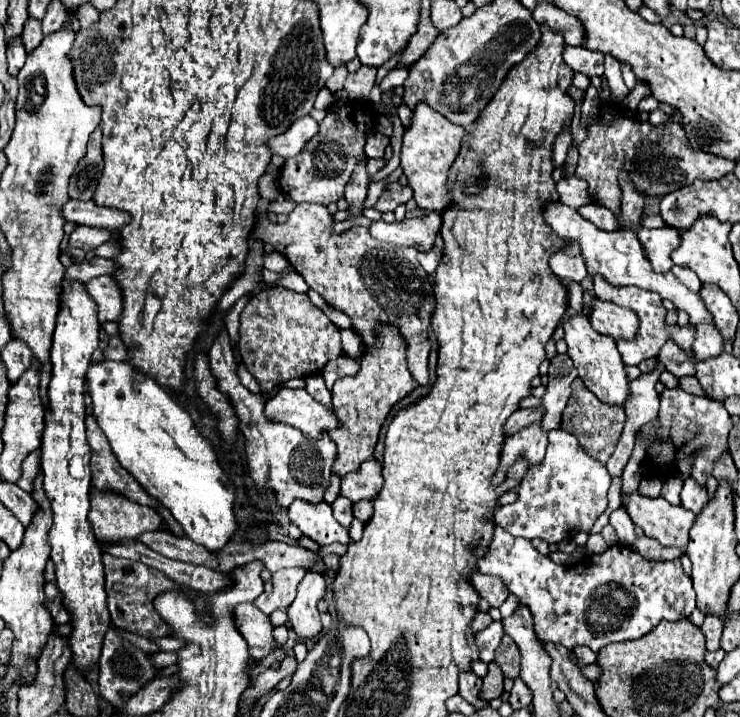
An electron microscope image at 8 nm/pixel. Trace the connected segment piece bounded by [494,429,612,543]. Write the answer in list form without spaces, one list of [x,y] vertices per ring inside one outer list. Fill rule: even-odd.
[[[552,431],[546,447],[546,457],[540,465],[528,469],[520,487],[518,499],[496,511],[494,521],[514,537],[540,537],[548,543],[560,543],[576,537],[580,531],[590,533],[594,521],[608,507],[610,475],[602,463],[582,451],[578,439],[568,431]]]

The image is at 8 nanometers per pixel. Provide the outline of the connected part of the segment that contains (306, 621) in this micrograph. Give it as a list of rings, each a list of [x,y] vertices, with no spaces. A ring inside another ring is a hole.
[[[308,571],[298,585],[298,595],[288,607],[290,625],[300,639],[318,637],[322,631],[318,601],[326,595],[326,581],[322,573]]]

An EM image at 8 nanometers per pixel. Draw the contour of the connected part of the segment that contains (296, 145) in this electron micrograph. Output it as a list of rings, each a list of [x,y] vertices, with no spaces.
[[[306,115],[296,119],[288,131],[284,131],[282,135],[276,135],[268,141],[268,149],[272,153],[282,153],[282,157],[294,157],[302,151],[302,147],[308,143],[308,139],[312,139],[318,133],[316,129],[316,121]]]

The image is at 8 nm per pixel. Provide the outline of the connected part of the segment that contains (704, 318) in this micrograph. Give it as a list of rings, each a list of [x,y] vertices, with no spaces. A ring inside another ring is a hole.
[[[548,201],[542,207],[542,217],[544,221],[554,229],[556,235],[560,235],[566,243],[576,241],[580,245],[584,263],[588,267],[588,273],[600,273],[602,277],[606,277],[612,285],[634,285],[640,289],[648,289],[658,293],[662,299],[672,301],[678,309],[686,311],[690,315],[690,323],[696,325],[698,333],[696,333],[696,343],[692,345],[692,351],[696,353],[696,359],[708,359],[708,357],[716,357],[722,351],[722,337],[718,333],[718,329],[714,327],[714,321],[710,317],[710,313],[704,309],[704,301],[700,299],[698,293],[688,291],[686,285],[682,285],[672,271],[668,273],[654,273],[654,269],[650,267],[648,259],[644,257],[642,245],[636,237],[634,231],[630,229],[618,229],[618,231],[600,231],[594,223],[588,223],[586,219],[582,219],[578,215],[576,209],[564,205],[562,201]]]

